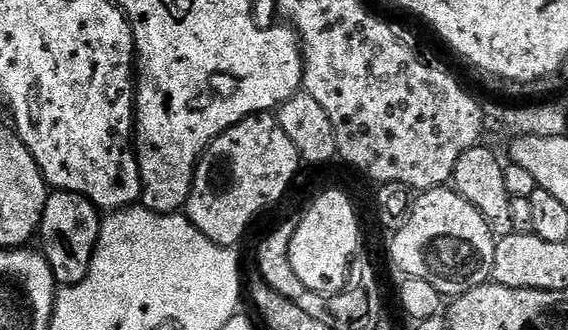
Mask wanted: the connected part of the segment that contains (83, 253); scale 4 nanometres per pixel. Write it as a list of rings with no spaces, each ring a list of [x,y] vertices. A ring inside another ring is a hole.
[[[60,190],[51,191],[47,195],[38,231],[38,240],[42,242],[40,250],[59,287],[78,285],[90,272],[91,259],[94,257],[95,242],[99,238],[101,221],[102,216],[99,209],[82,195]]]

